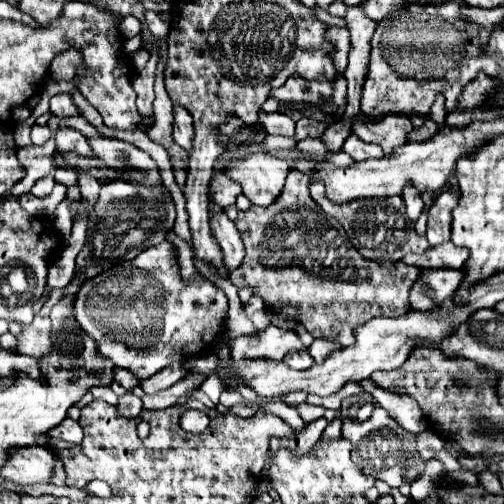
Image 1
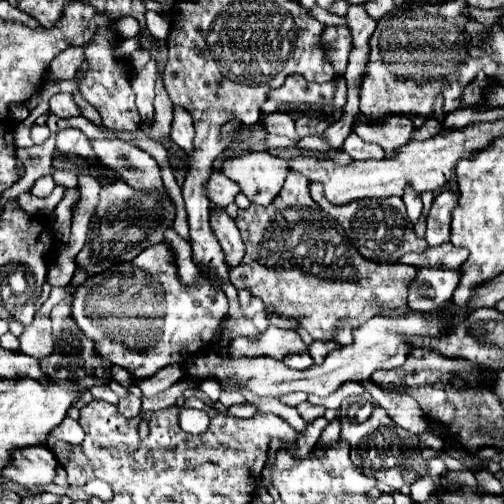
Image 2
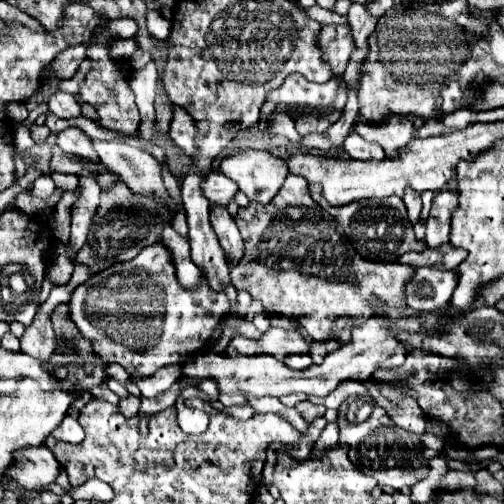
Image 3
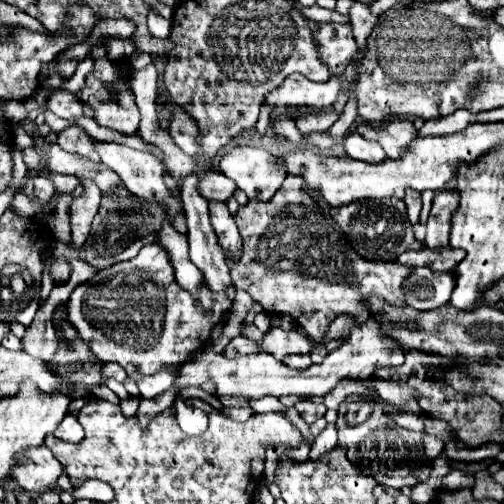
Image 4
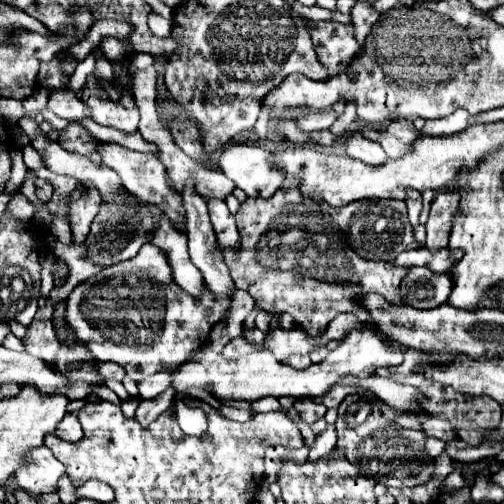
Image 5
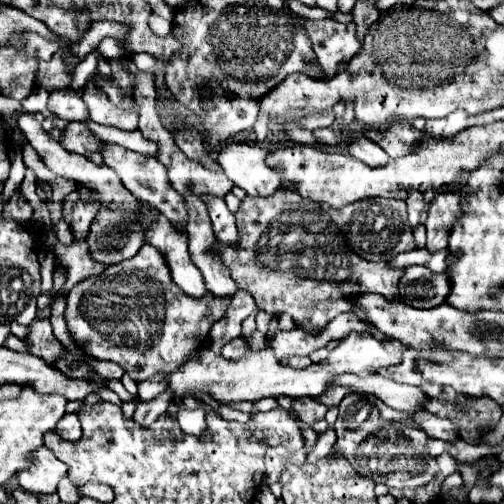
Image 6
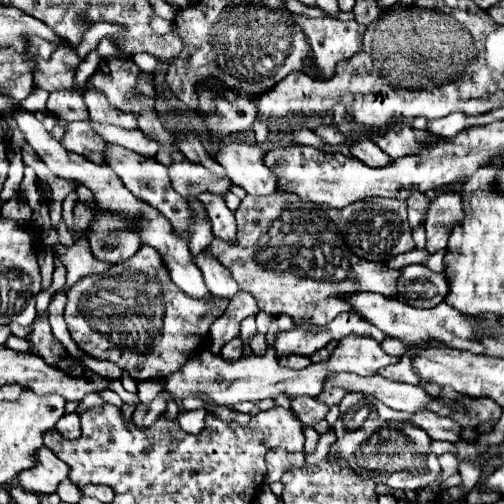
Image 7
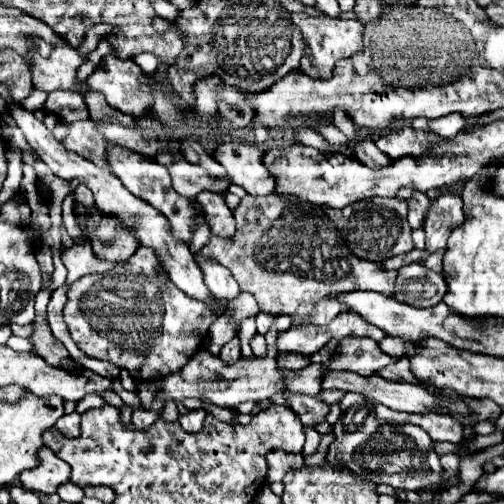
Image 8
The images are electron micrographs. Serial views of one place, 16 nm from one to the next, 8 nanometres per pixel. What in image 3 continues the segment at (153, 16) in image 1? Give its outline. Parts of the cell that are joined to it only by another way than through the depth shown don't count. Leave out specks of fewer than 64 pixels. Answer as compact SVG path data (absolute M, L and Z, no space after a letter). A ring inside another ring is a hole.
M149 10L147 15L149 33L157 39L167 39L171 32L171 21L162 17L157 11Z

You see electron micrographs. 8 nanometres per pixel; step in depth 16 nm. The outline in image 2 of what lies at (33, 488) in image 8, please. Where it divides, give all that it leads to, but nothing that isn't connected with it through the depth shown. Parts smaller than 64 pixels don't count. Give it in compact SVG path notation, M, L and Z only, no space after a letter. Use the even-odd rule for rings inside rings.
M28 446L12 454L12 464L4 468L4 478L20 486L50 484L56 474L56 458L46 446Z

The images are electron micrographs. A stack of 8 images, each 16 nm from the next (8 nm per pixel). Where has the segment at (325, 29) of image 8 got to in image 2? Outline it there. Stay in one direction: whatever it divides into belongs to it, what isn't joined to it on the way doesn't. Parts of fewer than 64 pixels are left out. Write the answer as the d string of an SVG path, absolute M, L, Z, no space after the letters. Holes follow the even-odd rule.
M328 26L324 30L324 42L330 46L326 56L330 58L336 74L342 76L346 70L346 64L348 64L348 54L352 50L350 30L346 26Z

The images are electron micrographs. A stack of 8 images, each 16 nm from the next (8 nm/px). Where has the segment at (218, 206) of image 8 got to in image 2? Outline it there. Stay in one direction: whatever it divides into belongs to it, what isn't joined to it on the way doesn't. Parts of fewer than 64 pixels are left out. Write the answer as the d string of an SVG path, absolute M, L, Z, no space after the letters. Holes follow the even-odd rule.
M222 208L210 216L210 226L212 226L212 232L214 232L218 244L222 246L226 266L236 268L236 264L240 264L240 260L244 258L244 242L240 238L240 232L238 232L234 220L230 220L226 210Z

